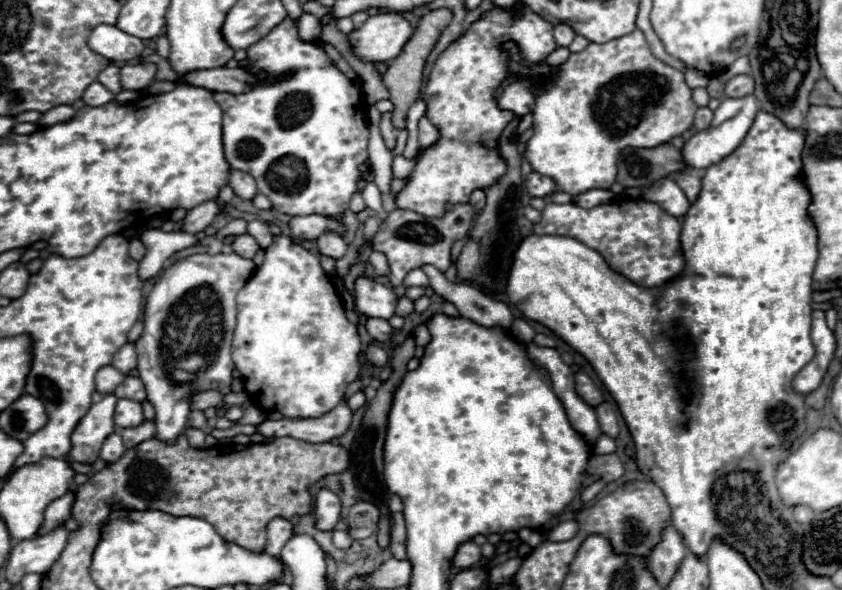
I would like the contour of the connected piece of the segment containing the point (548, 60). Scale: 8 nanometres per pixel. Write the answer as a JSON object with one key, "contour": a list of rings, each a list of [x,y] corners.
{"contour":[[[560,46],[560,48],[556,48],[552,54],[548,54],[542,62],[544,62],[546,66],[556,68],[556,66],[562,66],[562,64],[568,60],[568,56],[570,56],[570,50],[564,48],[564,46]]]}

